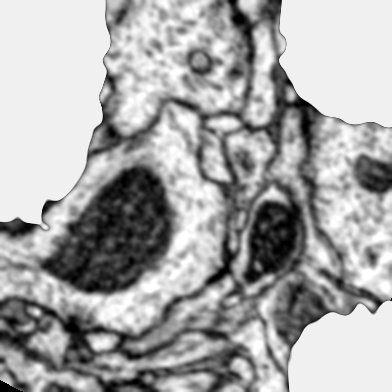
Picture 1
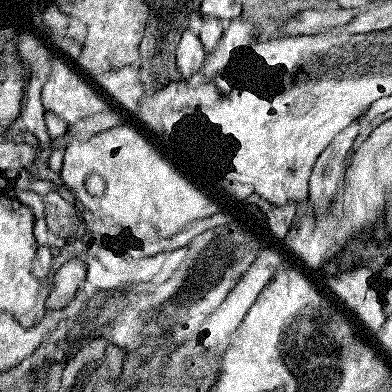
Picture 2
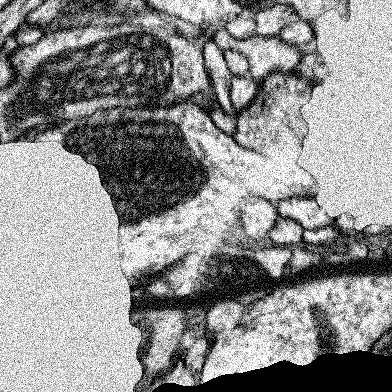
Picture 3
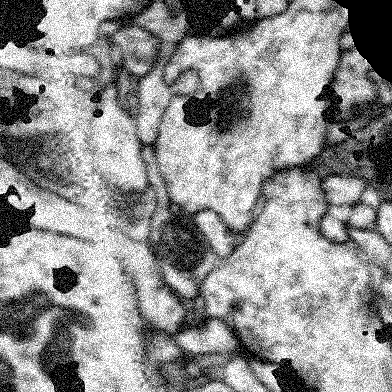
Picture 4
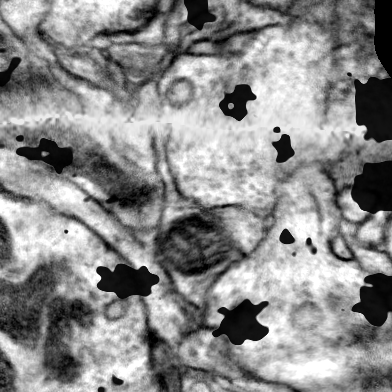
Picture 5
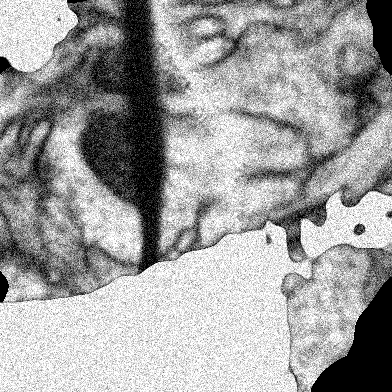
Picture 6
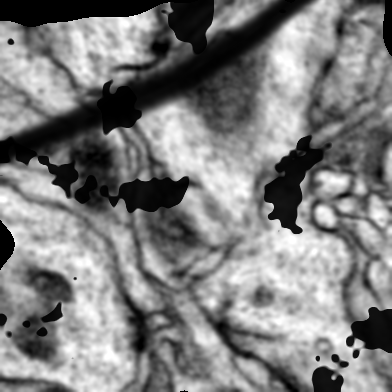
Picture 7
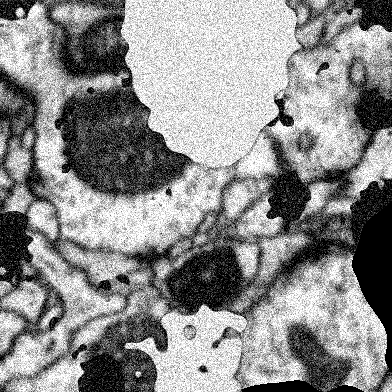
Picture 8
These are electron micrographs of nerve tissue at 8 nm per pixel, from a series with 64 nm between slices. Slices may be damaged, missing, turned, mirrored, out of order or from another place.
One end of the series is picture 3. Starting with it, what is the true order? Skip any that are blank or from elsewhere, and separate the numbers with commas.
3, 6, 8, 1, 7, 4, 5, 2

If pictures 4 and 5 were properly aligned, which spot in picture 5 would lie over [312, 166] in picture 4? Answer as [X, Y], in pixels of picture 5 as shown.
[330, 175]

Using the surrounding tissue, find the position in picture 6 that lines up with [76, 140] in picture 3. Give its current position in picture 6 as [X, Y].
[107, 128]

